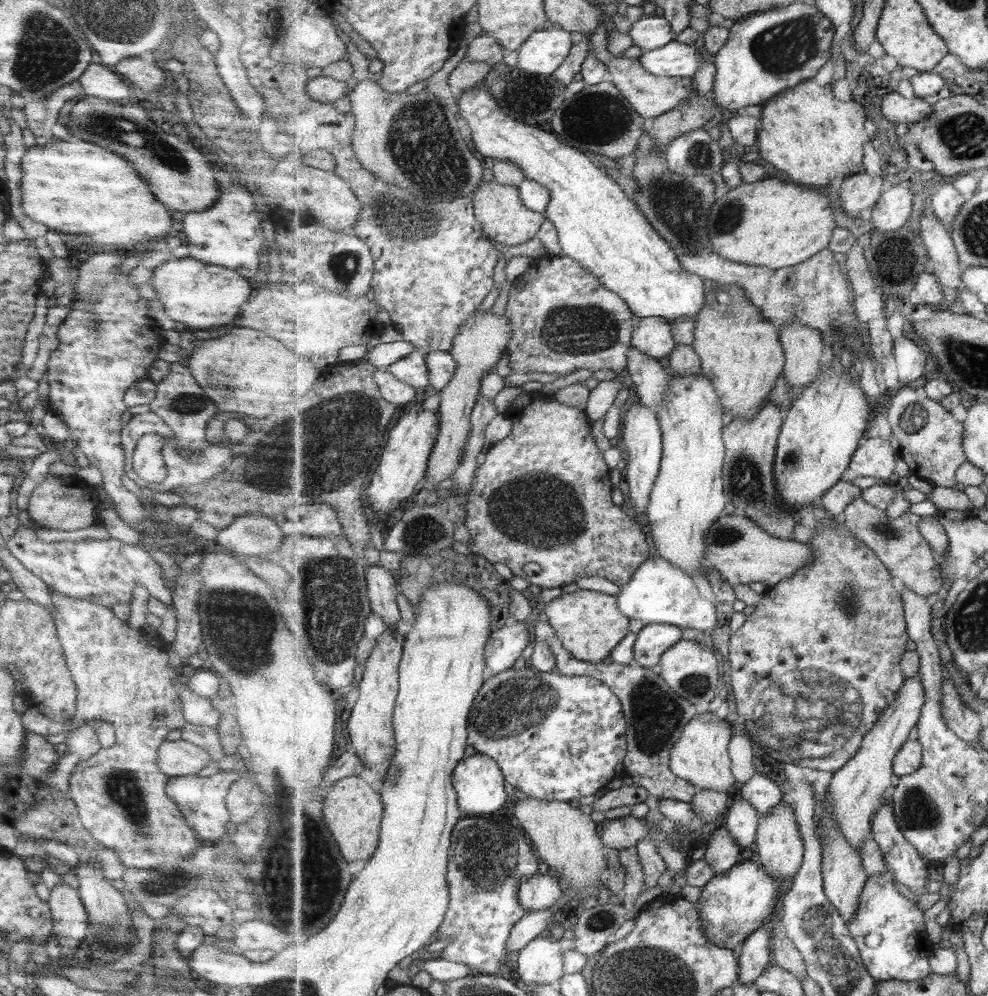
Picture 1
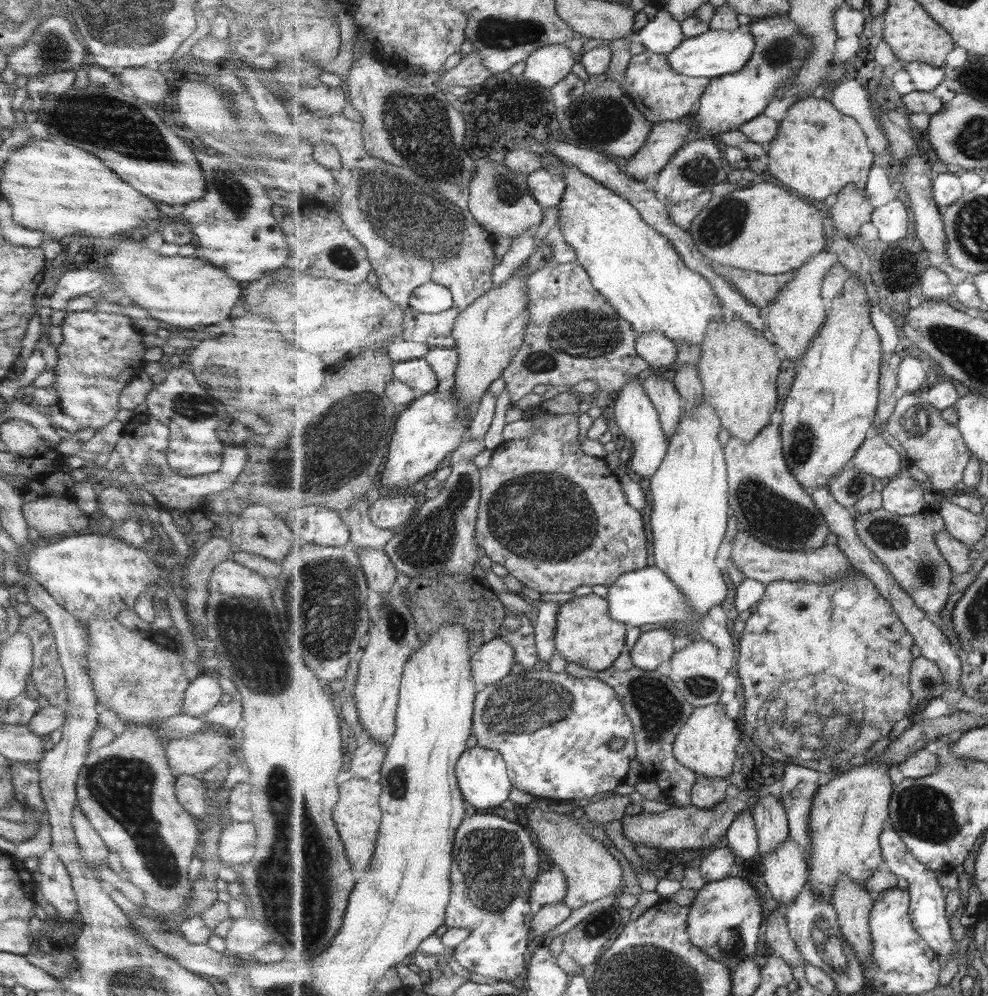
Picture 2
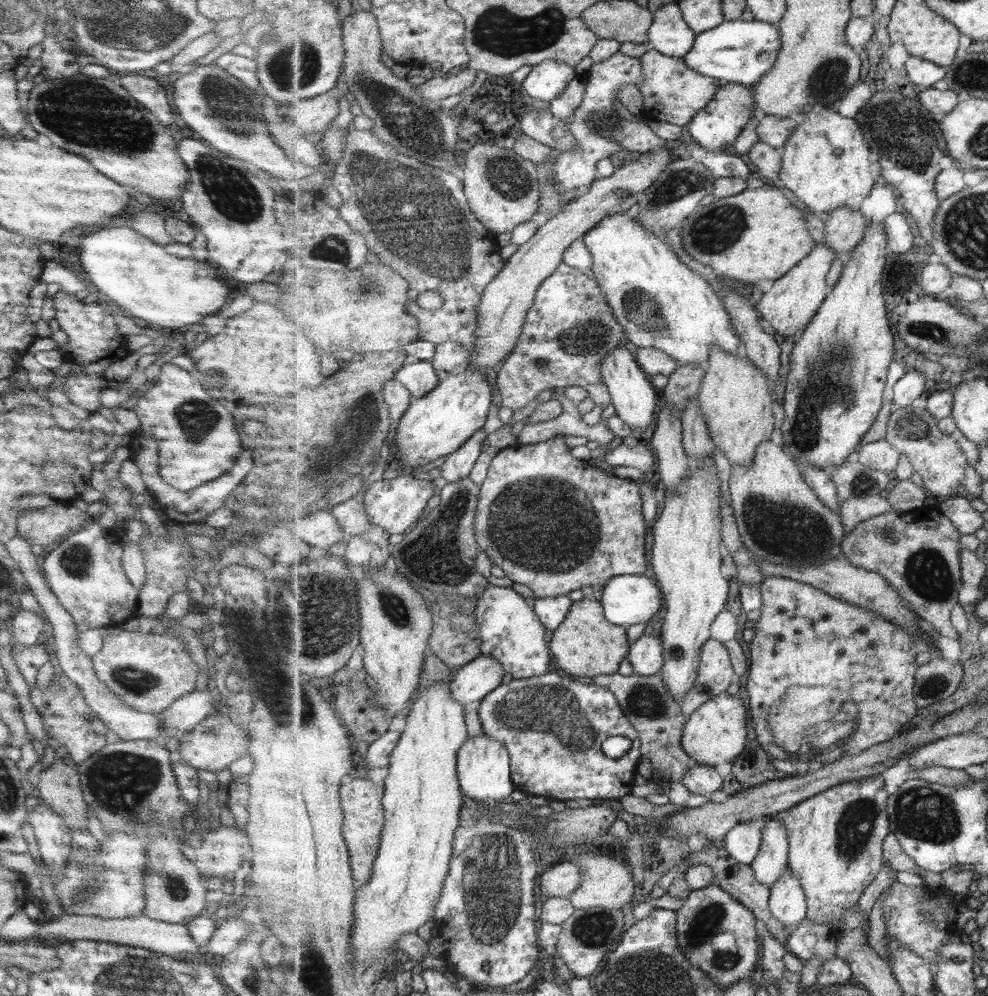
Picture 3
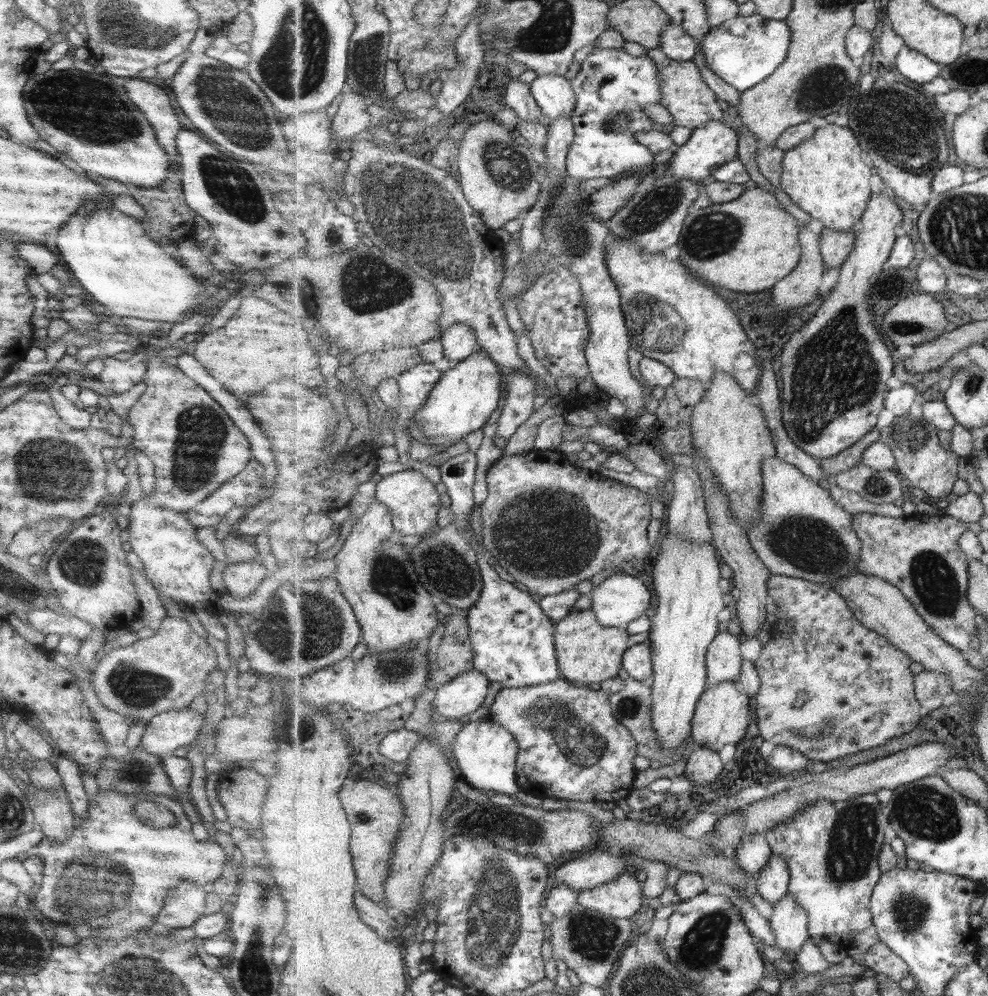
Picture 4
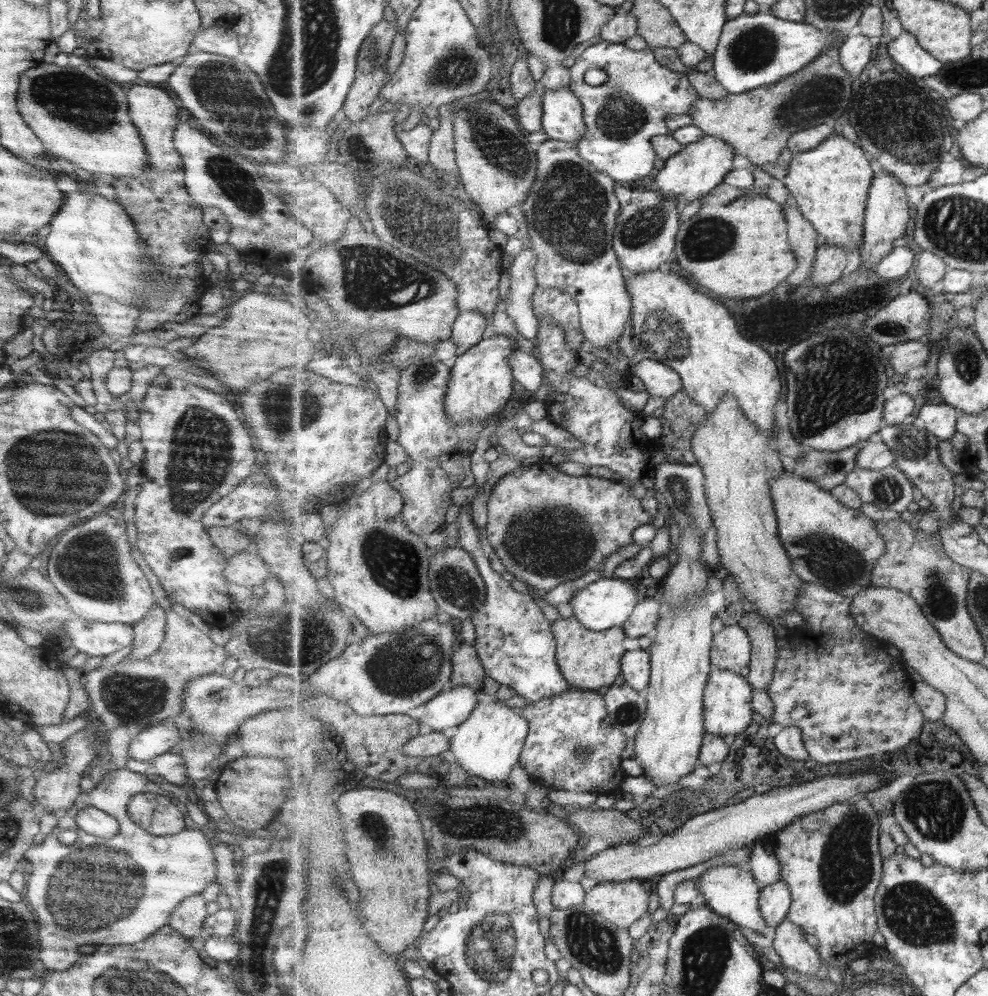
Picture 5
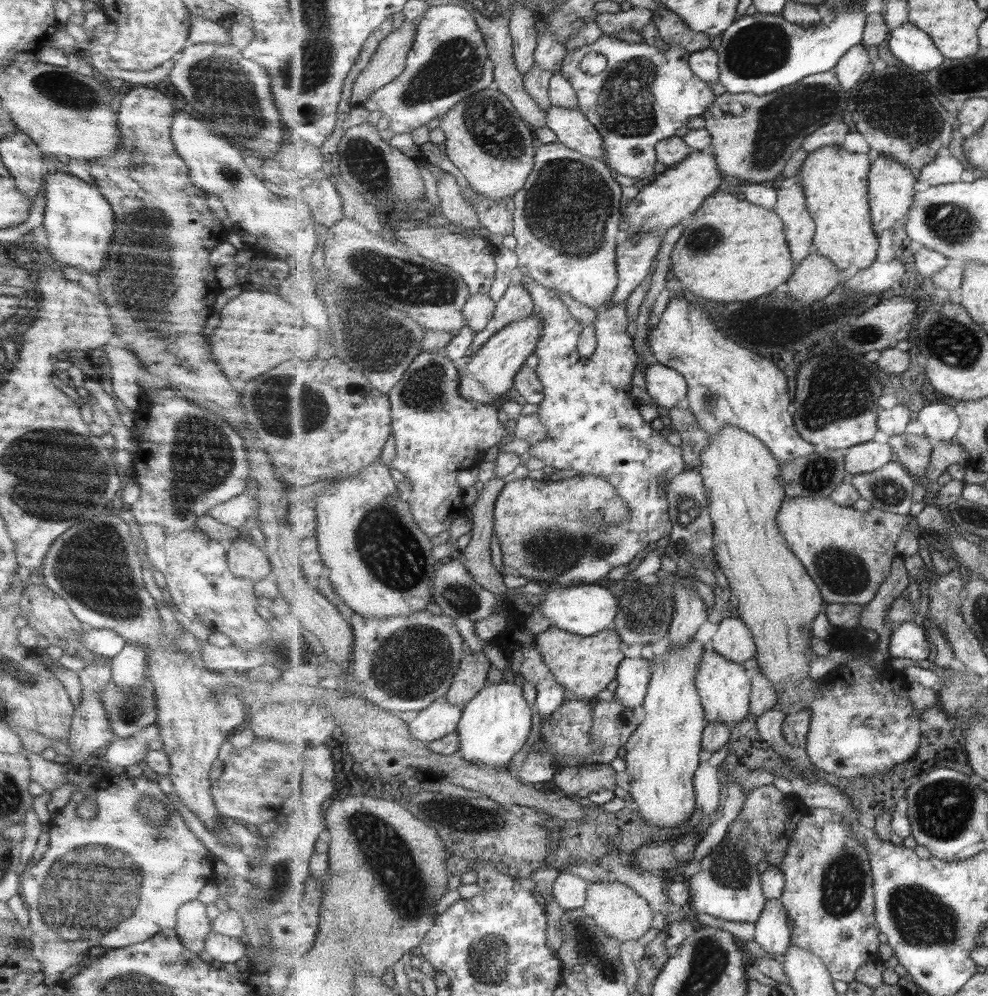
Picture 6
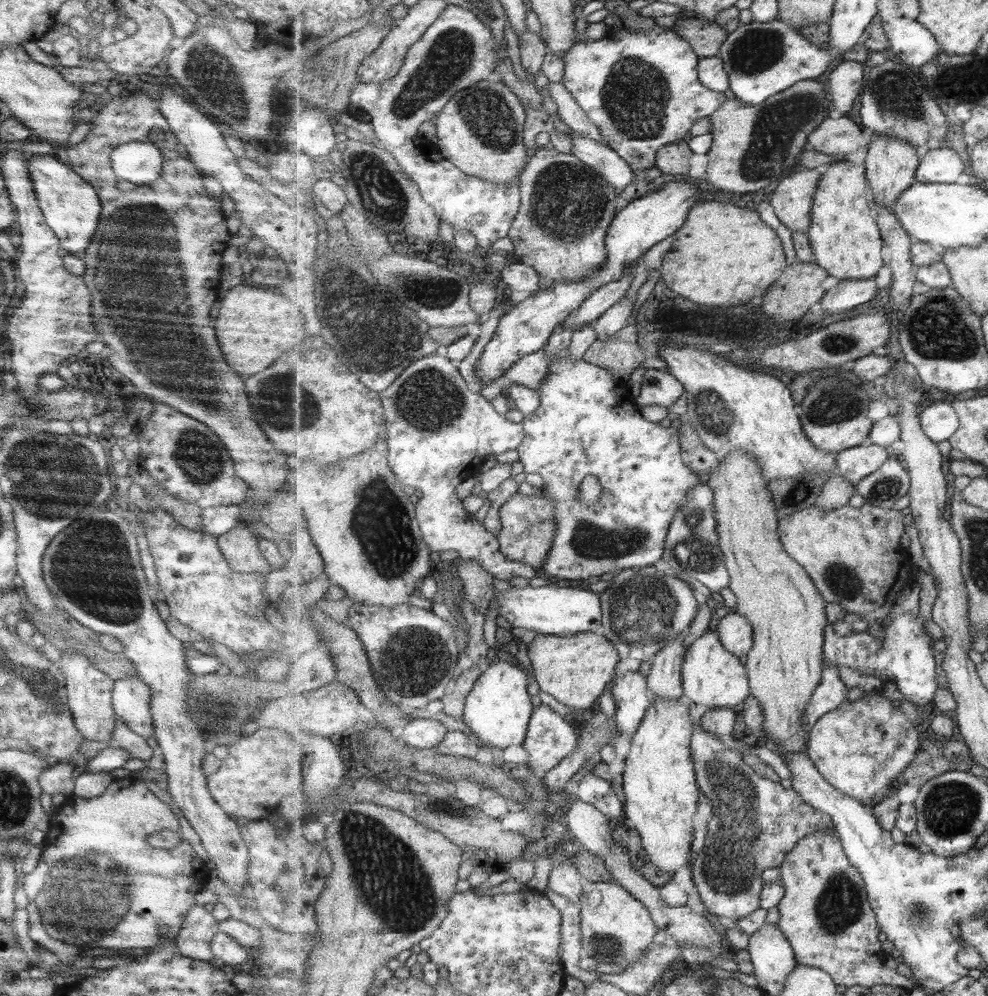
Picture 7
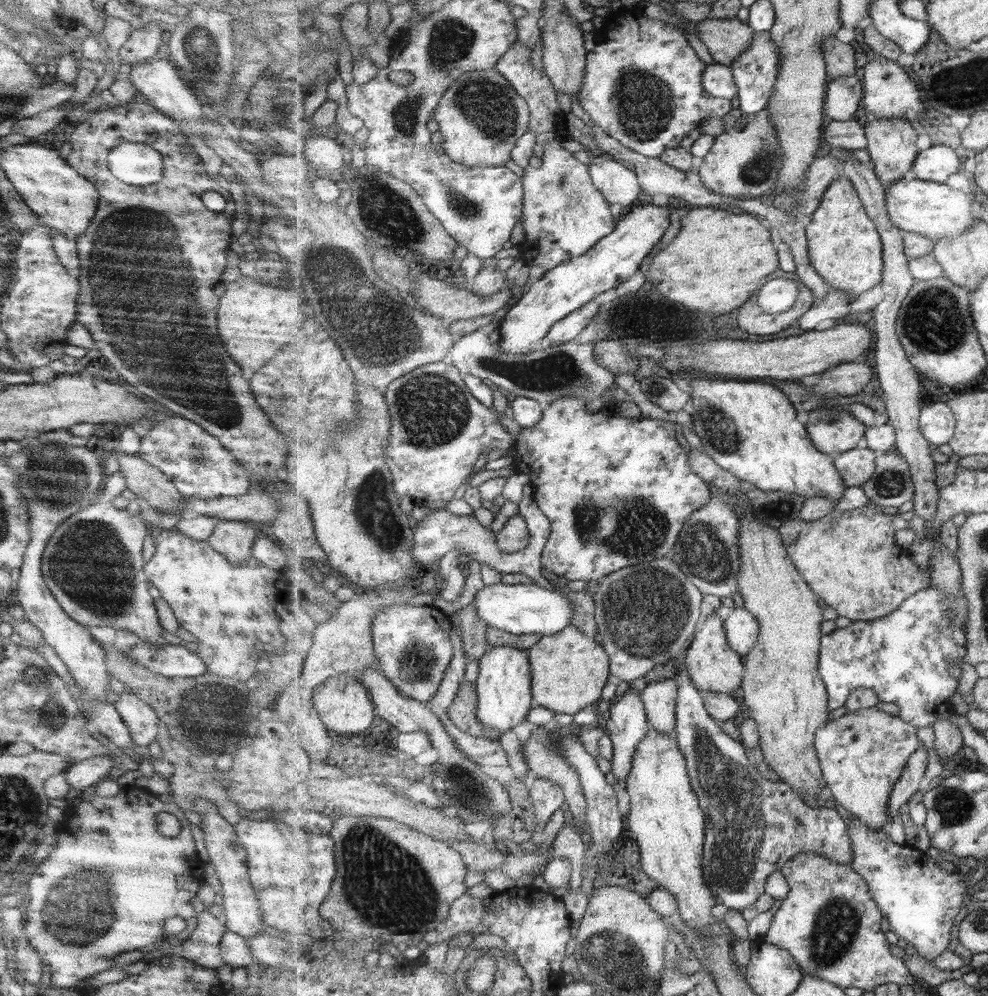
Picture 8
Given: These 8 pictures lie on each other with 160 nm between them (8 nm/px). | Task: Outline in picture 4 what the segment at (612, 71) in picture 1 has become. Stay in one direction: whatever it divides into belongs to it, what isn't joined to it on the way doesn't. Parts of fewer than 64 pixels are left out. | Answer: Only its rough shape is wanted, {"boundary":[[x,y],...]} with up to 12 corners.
{"boundary":[[661,48],[660,105],[676,126],[721,121],[719,98],[694,61],[677,62]]}

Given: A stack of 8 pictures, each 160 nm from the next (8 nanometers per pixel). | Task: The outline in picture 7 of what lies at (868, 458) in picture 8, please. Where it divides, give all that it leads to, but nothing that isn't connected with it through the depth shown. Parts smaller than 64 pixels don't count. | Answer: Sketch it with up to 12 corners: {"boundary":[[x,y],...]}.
{"boundary":[[877,444],[837,453],[835,475],[857,484],[894,456]]}

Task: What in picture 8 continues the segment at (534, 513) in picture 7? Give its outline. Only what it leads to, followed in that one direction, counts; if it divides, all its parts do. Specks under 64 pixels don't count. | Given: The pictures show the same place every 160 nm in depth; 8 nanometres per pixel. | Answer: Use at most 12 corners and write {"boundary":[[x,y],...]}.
{"boundary":[[514,510],[496,534],[498,547],[510,555],[528,548],[531,532]]}

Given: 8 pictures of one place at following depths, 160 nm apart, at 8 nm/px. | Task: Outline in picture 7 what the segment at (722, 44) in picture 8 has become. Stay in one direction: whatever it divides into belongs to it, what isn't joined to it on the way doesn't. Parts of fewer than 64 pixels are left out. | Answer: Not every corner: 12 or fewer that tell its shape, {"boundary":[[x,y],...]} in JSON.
{"boundary":[[677,17],[672,29],[700,58],[719,57],[730,35],[715,21]]}

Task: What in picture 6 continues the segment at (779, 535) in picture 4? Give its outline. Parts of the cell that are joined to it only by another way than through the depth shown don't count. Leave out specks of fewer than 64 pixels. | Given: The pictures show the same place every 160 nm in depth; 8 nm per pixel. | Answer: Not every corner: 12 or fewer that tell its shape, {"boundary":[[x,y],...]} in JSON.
{"boundary":[[783,501],[778,526],[827,603],[869,604],[911,515]]}

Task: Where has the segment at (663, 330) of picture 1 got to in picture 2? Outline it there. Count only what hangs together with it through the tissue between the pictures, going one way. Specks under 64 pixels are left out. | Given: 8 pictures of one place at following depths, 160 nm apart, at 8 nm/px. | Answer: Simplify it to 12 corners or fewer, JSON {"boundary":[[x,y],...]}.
{"boundary":[[649,331],[637,352],[653,367],[670,372],[678,346],[664,332]]}

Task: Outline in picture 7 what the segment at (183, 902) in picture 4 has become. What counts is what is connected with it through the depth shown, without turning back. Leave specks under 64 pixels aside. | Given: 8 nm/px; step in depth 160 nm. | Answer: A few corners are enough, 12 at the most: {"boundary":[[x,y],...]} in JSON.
{"boundary":[[191,906],[174,946],[181,956],[207,962],[218,922]]}

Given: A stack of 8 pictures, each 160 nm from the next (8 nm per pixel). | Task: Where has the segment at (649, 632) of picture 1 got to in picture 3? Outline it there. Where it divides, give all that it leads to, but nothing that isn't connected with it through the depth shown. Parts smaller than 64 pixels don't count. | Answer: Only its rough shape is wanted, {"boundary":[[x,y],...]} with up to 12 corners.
{"boundary":[[643,635],[631,644],[628,662],[638,675],[661,674],[661,636]]}

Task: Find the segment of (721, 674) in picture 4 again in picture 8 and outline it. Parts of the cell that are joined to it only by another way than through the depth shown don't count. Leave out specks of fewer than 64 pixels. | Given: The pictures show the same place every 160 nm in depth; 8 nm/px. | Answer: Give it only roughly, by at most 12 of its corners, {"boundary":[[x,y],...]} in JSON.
{"boundary":[[745,607],[724,622],[728,643],[743,656],[758,641],[760,622]]}

